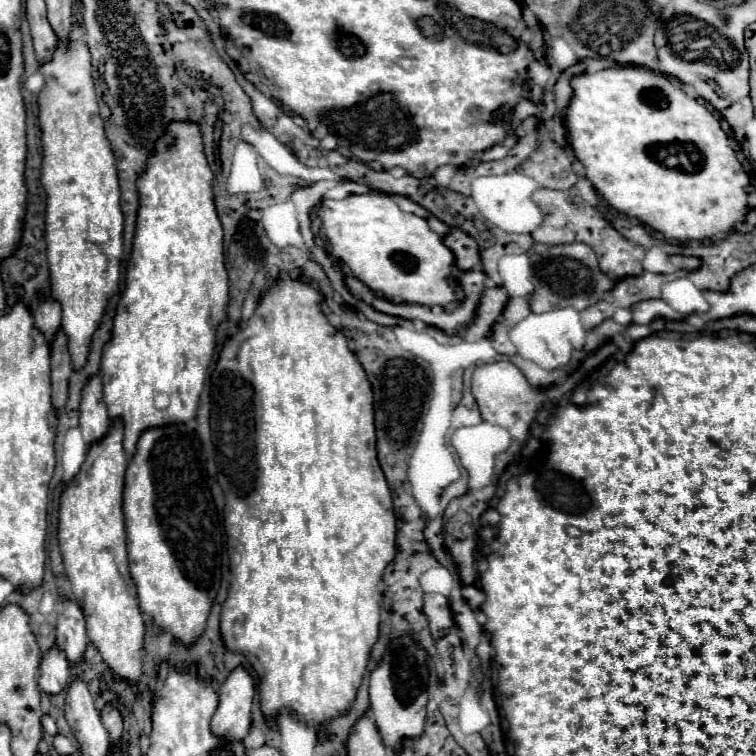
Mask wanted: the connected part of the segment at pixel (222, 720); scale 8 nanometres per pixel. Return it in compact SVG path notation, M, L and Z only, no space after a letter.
M239 665L219 687L219 707L211 719L215 735L227 735L235 741L245 739L251 727L251 705L255 695L255 681L251 673Z

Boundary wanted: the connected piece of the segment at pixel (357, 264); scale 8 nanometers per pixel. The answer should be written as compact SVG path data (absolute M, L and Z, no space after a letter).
M385 193L349 195L347 199L323 199L317 209L323 221L323 233L329 243L329 253L351 267L353 275L383 293L385 299L399 297L405 303L425 307L447 307L457 301L457 285L451 279L455 255L443 239L429 229L423 217L403 213L399 205Z

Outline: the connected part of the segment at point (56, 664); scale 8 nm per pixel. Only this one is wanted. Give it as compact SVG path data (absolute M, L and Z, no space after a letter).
M53 645L43 653L39 663L39 689L43 693L59 693L71 681L71 665L67 665L67 657L59 653L59 645Z

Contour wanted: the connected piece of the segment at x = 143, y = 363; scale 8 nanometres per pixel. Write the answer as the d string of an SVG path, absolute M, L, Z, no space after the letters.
M175 121L171 125L171 137L175 137L175 145L171 149L159 149L151 161L147 161L147 173L139 177L139 211L137 211L137 223L135 223L135 237L133 237L133 251L129 257L127 273L125 273L125 289L121 293L121 299L117 303L117 311L113 317L113 329L111 329L111 339L107 341L103 349L103 359L101 359L101 379L103 379L103 401L107 405L107 411L111 419L121 417L125 425L125 439L123 447L127 455L131 457L135 451L135 443L141 435L141 431L165 423L185 423L195 417L197 413L197 403L199 395L203 389L205 373L207 367L213 359L213 349L215 349L215 329L221 319L225 319L225 305L227 305L227 291L229 291L229 277L225 269L225 255L223 255L223 225L217 215L215 207L215 195L213 195L213 173L209 169L205 151L203 151L203 137L201 137L201 125L195 121Z

